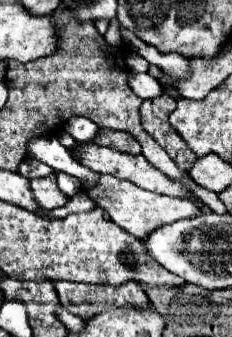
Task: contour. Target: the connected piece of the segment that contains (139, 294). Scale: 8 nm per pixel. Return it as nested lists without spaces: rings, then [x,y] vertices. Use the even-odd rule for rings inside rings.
[[[56,280],[54,288],[58,292],[60,304],[80,318],[90,318],[104,312],[110,306],[150,306],[138,282],[126,282],[122,286],[110,284],[86,284],[86,282],[66,282]]]

